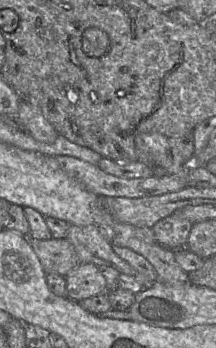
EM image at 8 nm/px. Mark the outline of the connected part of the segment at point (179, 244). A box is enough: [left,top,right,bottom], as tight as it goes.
[152,214,192,251]

